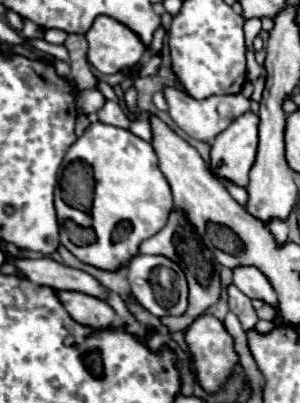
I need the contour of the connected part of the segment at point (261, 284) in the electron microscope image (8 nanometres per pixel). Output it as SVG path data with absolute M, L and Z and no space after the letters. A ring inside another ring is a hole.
M239 266L233 270L233 284L249 298L257 298L265 304L269 304L271 308L275 308L275 326L283 324L279 306L277 306L277 294L273 290L273 286L269 284L269 280L253 266Z

